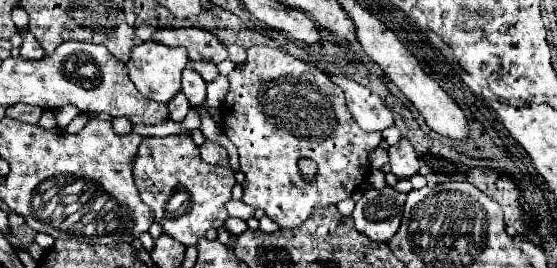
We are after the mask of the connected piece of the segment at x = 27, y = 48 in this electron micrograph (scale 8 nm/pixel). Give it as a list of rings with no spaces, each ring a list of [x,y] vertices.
[[[23,30],[23,32],[21,32],[21,38],[23,38],[23,44],[21,44],[19,52],[21,52],[23,58],[27,58],[27,60],[37,60],[37,58],[45,56],[45,50],[39,46],[37,38],[35,38],[29,30]]]

